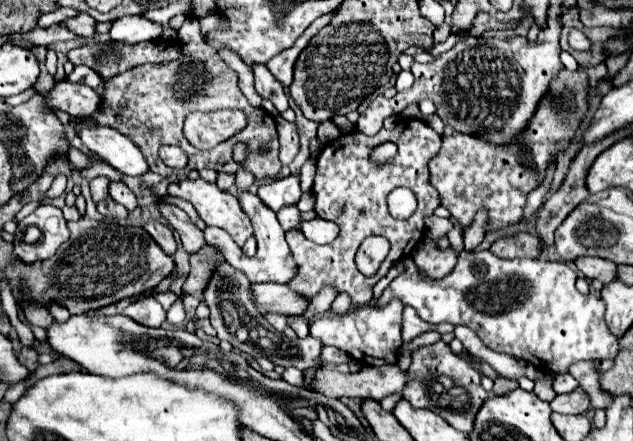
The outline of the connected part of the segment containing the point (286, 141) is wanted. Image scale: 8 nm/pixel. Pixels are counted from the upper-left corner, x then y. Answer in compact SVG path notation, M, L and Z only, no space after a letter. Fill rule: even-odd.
M278 116L276 126L278 126L278 136L280 136L279 159L283 165L289 165L294 160L294 156L298 154L298 146L300 146L296 124L290 124L282 116Z

